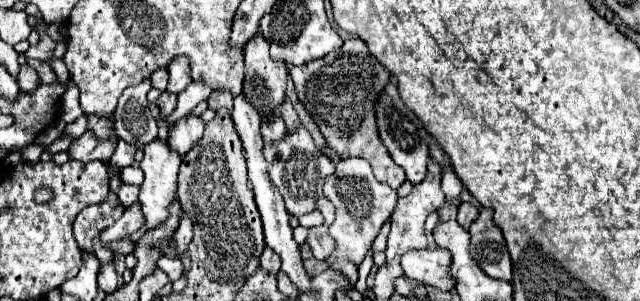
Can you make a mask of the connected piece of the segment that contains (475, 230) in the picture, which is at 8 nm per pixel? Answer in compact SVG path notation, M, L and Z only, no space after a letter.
M482 208L480 216L468 228L472 260L486 276L498 280L512 280L512 262L500 228L492 222L492 208Z

